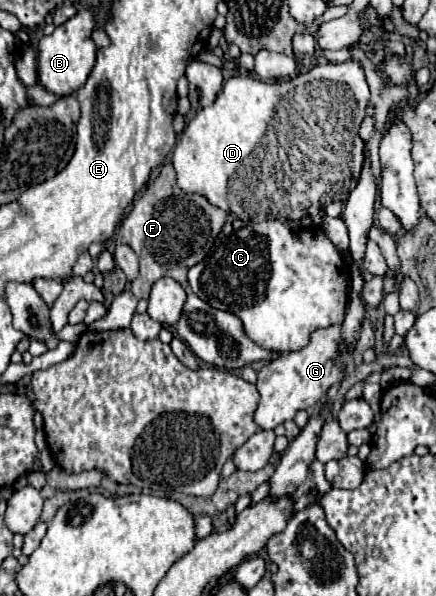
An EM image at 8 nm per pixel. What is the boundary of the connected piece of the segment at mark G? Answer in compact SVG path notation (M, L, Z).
M340 325L334 327L320 327L318 331L314 331L310 335L310 343L306 347L302 347L300 351L292 351L292 353L282 353L276 359L268 361L260 371L258 371L258 381L256 387L260 391L260 403L254 415L254 421L262 427L262 429L274 429L276 425L294 419L294 415L300 409L308 409L310 405L320 403L322 399L326 399L328 391L332 387L338 387L342 383L342 379L346 377L346 373L354 367L354 345L348 345L344 351L340 349L342 345L342 335L340 335Z

